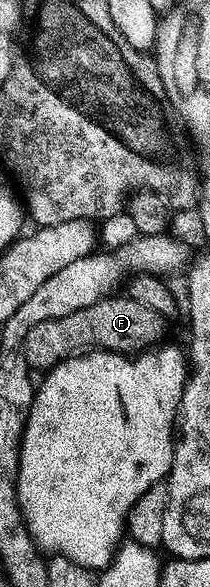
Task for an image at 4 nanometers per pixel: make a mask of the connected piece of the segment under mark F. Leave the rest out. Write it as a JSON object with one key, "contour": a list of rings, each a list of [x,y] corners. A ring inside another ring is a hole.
{"contour":[[[127,296],[116,297],[103,298],[92,306],[78,308],[78,312],[70,312],[70,316],[42,320],[42,324],[30,328],[24,337],[23,349],[29,367],[33,371],[47,372],[64,359],[93,348],[113,352],[143,352],[159,343],[160,333],[166,326],[165,319],[158,312],[150,312],[150,308],[138,304],[138,300],[130,300]]]}

